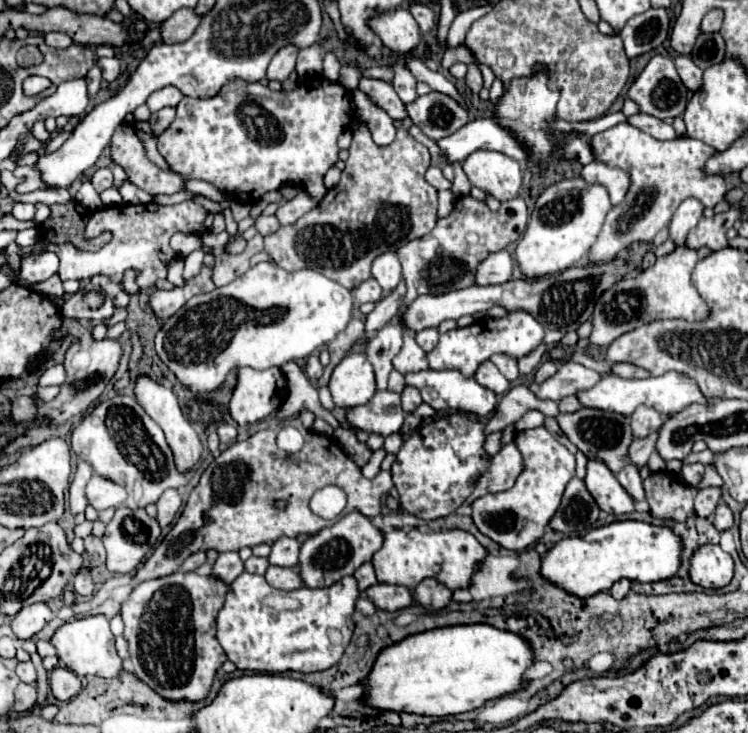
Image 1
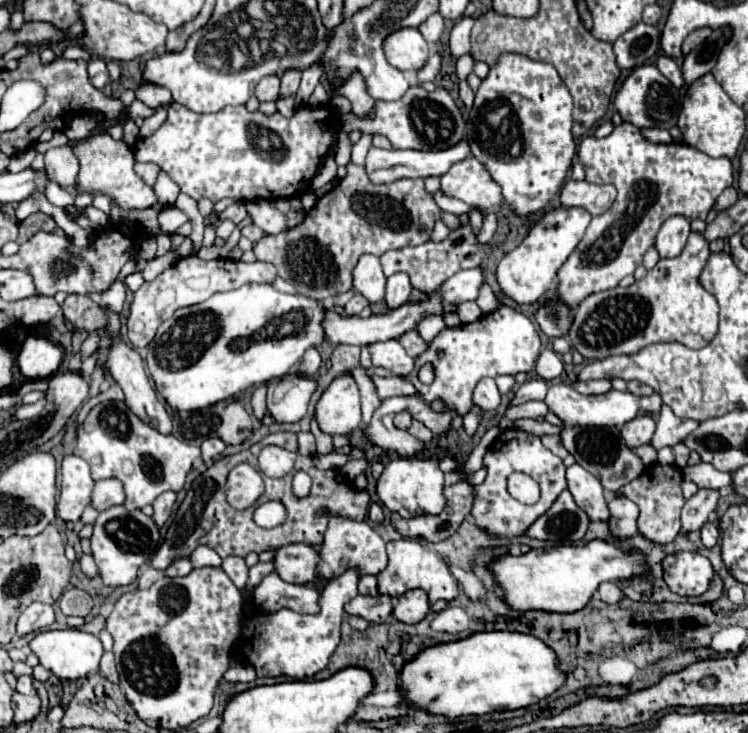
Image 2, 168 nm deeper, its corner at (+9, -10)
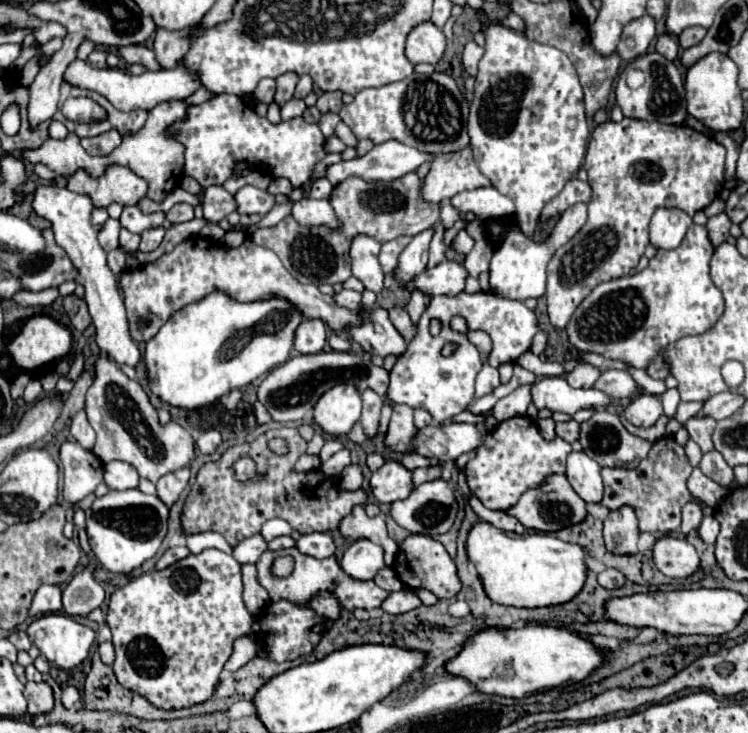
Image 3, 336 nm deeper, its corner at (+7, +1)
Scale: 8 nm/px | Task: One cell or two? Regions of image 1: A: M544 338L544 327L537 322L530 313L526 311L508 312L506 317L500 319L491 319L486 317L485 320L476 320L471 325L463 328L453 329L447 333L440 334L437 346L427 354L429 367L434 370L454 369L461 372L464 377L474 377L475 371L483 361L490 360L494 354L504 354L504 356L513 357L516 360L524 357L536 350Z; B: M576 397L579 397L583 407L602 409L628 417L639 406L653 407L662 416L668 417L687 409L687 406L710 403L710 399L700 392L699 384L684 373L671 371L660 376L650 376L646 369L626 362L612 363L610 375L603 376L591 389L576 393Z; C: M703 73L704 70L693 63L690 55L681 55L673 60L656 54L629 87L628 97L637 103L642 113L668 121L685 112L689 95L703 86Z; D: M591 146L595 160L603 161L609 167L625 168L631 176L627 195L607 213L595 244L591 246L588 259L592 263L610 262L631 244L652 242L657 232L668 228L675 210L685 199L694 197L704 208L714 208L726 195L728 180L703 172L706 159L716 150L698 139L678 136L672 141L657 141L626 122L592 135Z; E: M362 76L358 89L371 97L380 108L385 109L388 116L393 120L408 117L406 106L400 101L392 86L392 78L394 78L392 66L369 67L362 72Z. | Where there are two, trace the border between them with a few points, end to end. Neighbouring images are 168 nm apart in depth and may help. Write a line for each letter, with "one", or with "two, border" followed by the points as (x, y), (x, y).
A: one
B: two, border (611, 374), (624, 378), (644, 378), (647, 375), (649, 376)
C: two, border (674, 60), (676, 73), (689, 94)
D: one
E: two, border (363, 77), (374, 77), (391, 83)

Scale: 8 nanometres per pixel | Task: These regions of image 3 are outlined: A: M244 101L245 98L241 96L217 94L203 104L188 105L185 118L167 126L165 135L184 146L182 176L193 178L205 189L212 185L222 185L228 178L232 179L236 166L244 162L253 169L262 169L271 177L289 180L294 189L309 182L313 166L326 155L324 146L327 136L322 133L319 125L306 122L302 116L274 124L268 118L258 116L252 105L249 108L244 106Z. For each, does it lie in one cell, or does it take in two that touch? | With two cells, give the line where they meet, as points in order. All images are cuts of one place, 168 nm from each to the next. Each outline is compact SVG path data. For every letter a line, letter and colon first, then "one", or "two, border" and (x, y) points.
A: one

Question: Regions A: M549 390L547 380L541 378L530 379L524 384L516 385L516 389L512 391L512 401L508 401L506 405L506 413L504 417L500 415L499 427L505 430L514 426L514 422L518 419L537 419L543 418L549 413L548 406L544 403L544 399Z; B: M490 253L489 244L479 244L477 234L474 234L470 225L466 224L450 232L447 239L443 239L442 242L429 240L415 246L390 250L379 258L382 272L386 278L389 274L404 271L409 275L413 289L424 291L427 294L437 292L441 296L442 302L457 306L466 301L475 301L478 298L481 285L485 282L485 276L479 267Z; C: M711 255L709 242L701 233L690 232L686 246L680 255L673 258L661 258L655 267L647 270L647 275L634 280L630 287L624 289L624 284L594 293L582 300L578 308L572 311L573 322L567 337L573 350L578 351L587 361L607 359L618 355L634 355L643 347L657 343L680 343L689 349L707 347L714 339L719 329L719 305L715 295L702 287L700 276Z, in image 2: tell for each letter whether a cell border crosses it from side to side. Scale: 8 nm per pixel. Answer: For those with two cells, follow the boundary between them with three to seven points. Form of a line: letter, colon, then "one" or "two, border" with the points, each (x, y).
A: two, border (542, 400), (528, 400), (522, 404), (507, 405)
B: two, border (478, 267), (460, 269), (452, 274), (437, 291)
C: one

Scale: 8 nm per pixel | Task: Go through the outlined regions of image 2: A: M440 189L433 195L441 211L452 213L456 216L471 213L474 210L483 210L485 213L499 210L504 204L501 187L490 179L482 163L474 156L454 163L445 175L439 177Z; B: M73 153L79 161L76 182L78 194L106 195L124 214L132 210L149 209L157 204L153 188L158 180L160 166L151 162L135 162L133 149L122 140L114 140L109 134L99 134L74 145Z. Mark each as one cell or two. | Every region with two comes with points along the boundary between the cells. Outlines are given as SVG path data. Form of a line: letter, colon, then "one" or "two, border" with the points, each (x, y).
A: two, border (439, 190), (464, 202), (468, 202), (479, 209)
B: two, border (135, 162), (132, 167), (133, 170), (152, 188)

